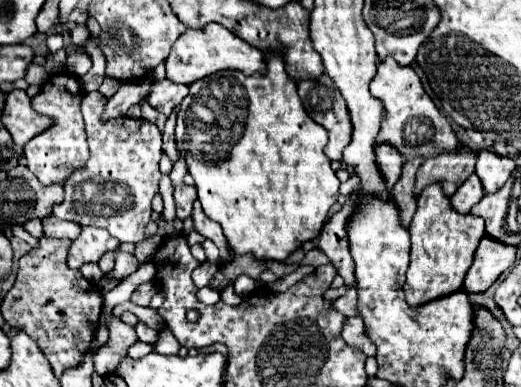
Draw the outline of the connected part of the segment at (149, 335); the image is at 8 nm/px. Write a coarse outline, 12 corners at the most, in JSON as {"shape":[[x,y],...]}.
{"shape":[[138,322],[136,332],[140,342],[156,346],[158,330]]}

